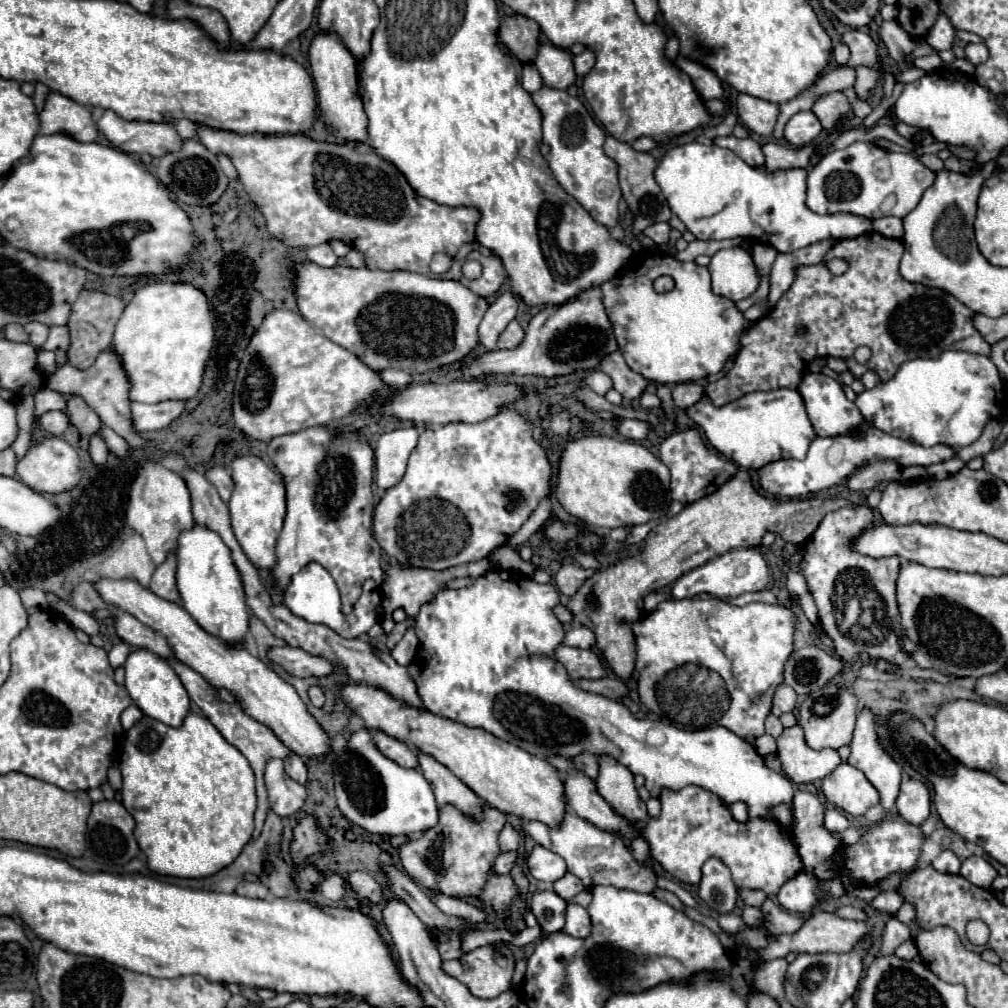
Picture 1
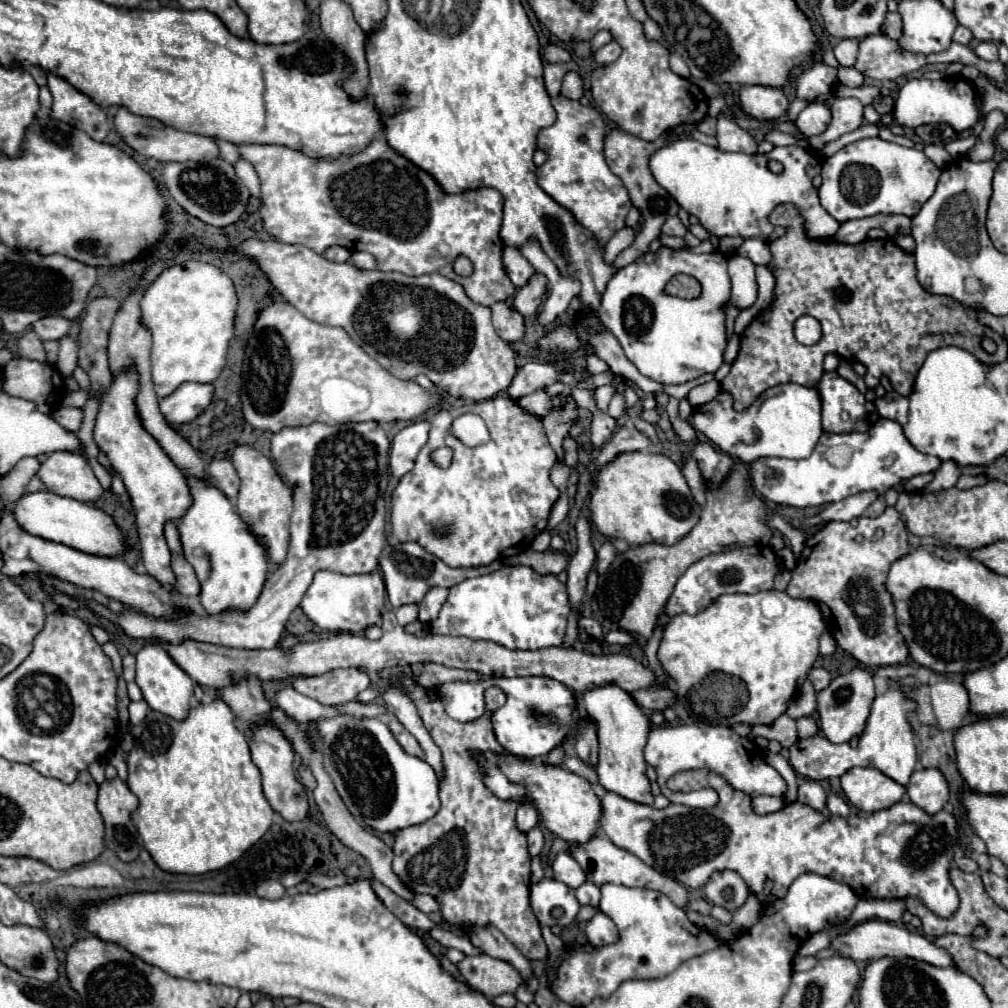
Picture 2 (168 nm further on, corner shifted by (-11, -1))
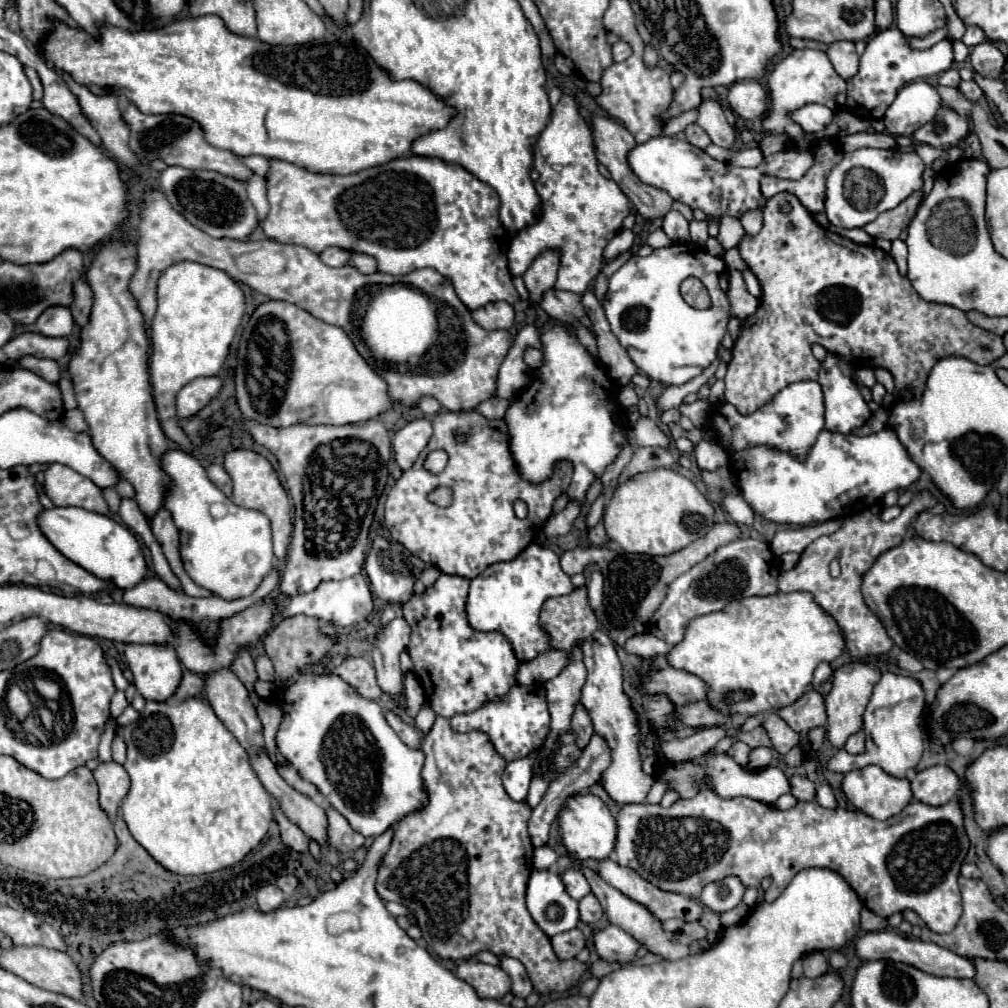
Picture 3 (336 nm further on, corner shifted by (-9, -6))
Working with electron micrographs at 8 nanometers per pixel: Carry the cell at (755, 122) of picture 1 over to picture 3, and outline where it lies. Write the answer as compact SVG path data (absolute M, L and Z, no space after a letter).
M736 81L728 87L728 105L742 119L756 119L766 113L768 97L758 81Z

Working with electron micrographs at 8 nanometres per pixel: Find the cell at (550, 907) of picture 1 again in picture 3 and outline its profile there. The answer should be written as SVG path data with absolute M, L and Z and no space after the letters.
M534 869L528 879L526 905L532 919L546 935L570 931L578 923L578 901L566 893L558 873Z

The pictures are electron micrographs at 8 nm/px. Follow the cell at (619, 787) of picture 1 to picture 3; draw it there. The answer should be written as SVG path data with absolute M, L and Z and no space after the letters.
M594 631L582 645L584 653L584 665L586 665L586 683L582 687L582 705L588 709L592 721L594 721L594 731L602 737L612 747L612 763L602 773L602 785L608 791L608 795L620 803L644 803L646 795L654 783L652 775L646 775L640 767L640 753L638 753L638 715L630 707L630 699L626 697L622 689L622 667L620 659L616 655L612 639L604 631Z

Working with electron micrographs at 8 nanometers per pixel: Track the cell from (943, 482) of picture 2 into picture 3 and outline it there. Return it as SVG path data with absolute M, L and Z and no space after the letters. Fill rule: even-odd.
M920 493L920 495L916 495L916 499L912 503L908 503L902 509L900 517L892 519L890 523L884 523L882 519L878 519L878 515L872 515L870 511L862 511L862 513L856 513L856 515L844 519L836 533L822 535L816 541L812 541L806 547L806 551L800 555L800 561L794 569L780 573L780 577L778 577L780 591L782 593L790 593L790 591L812 593L816 603L824 611L834 615L834 619L842 627L842 631L846 635L846 647L852 657L888 653L892 647L892 641L890 641L884 625L878 621L878 617L874 617L874 613L870 613L868 605L862 601L862 593L860 593L862 577L870 569L870 565L876 561L878 555L882 555L884 551L902 543L912 517L918 515L920 511L932 507L934 503L936 503L936 499L930 493ZM836 555L840 555L842 573L840 573L840 577L834 579L834 577L830 577L828 567Z

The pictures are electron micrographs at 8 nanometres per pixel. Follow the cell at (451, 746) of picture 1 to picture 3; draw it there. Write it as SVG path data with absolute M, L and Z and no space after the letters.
M578 793L570 797L564 805L564 809L558 815L560 819L560 833L564 847L574 853L578 859L594 859L602 861L608 859L616 847L616 819L612 817L610 809L604 805L604 801L592 793Z

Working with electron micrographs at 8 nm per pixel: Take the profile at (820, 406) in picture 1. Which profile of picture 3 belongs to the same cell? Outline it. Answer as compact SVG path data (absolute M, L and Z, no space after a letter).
M828 353L826 359L820 363L818 383L824 391L824 405L826 405L826 429L834 433L850 433L852 429L862 427L870 419L870 409L860 393L860 387L854 379L854 369L842 357Z

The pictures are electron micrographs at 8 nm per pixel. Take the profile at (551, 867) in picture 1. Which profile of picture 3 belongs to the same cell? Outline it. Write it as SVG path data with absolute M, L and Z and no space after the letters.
M568 869L564 875L562 875L562 881L566 885L566 891L572 899L580 901L582 897L586 897L590 893L590 885L586 881L586 877L582 875L580 869Z

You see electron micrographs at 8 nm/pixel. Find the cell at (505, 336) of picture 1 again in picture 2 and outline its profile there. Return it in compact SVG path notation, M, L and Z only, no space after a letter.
M506 302L492 304L492 324L496 328L496 334L508 342L520 342L524 338L524 318L518 312L512 312L512 308Z

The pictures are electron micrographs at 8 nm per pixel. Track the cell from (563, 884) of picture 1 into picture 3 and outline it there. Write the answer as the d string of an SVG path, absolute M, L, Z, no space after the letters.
M592 893L580 901L580 919L584 923L596 923L596 921L600 921L602 915L604 915L604 911Z

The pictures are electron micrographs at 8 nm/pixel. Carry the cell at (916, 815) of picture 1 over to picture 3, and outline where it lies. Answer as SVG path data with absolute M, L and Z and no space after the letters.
M934 765L924 771L918 771L912 779L914 799L926 805L944 805L956 797L958 789L960 779L946 765Z

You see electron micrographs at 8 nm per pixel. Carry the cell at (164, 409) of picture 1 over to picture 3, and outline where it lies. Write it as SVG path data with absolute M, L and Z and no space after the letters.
M198 377L194 381L190 381L190 385L186 385L176 399L176 409L178 409L178 417L192 417L196 415L202 407L206 407L210 403L212 397L218 395L222 387L220 377Z

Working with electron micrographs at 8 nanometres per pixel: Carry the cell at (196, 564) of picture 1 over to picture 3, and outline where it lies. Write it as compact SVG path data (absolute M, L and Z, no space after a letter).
M180 449L162 453L162 469L170 479L164 507L174 515L180 529L180 557L192 581L222 599L248 597L272 569L270 519L256 511L234 505L208 477L204 467Z

